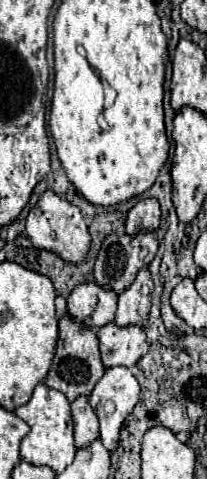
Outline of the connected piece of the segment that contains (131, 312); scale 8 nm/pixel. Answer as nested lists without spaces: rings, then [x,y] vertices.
[[[141,269],[137,273],[135,283],[119,295],[119,307],[115,315],[115,323],[119,327],[127,325],[139,325],[143,327],[147,323],[147,315],[151,309],[151,273],[149,269]]]

